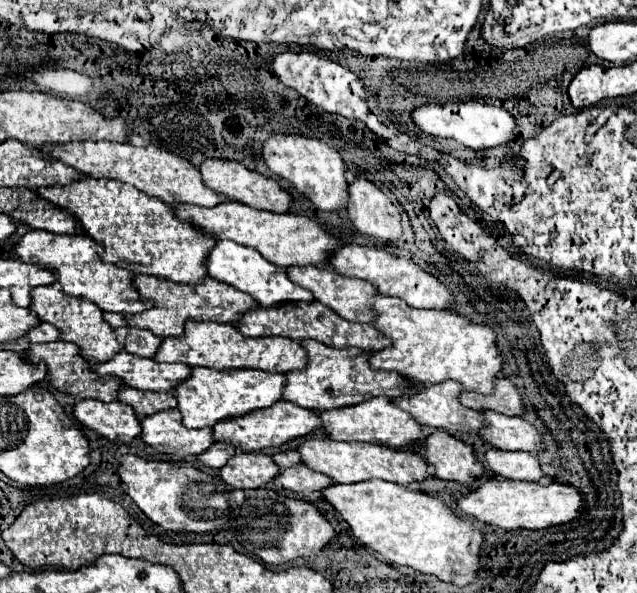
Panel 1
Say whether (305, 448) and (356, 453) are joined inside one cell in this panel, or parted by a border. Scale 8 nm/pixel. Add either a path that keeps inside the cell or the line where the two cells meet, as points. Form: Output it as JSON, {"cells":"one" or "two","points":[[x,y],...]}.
{"cells":"one","points":[[322,456],[345,456]]}

